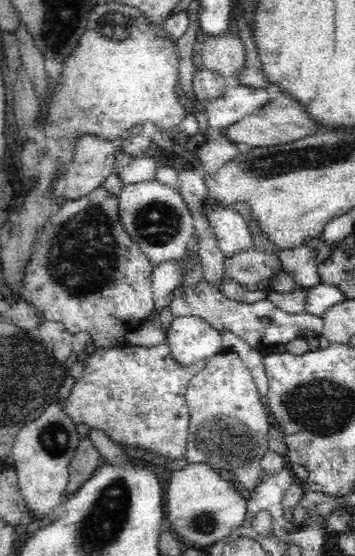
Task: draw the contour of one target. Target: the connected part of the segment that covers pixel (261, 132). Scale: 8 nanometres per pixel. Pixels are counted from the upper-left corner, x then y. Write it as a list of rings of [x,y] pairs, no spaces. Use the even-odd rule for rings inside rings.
[[[281,96],[277,100],[271,100],[269,104],[263,104],[259,110],[243,116],[241,120],[229,124],[223,130],[223,136],[227,140],[231,140],[233,144],[247,144],[249,148],[265,148],[265,146],[279,146],[279,144],[289,144],[289,142],[297,142],[305,136],[317,134],[321,130],[321,126],[317,122],[313,122],[309,116],[303,114],[305,108],[299,108],[301,104],[295,100],[287,100],[289,96]]]

